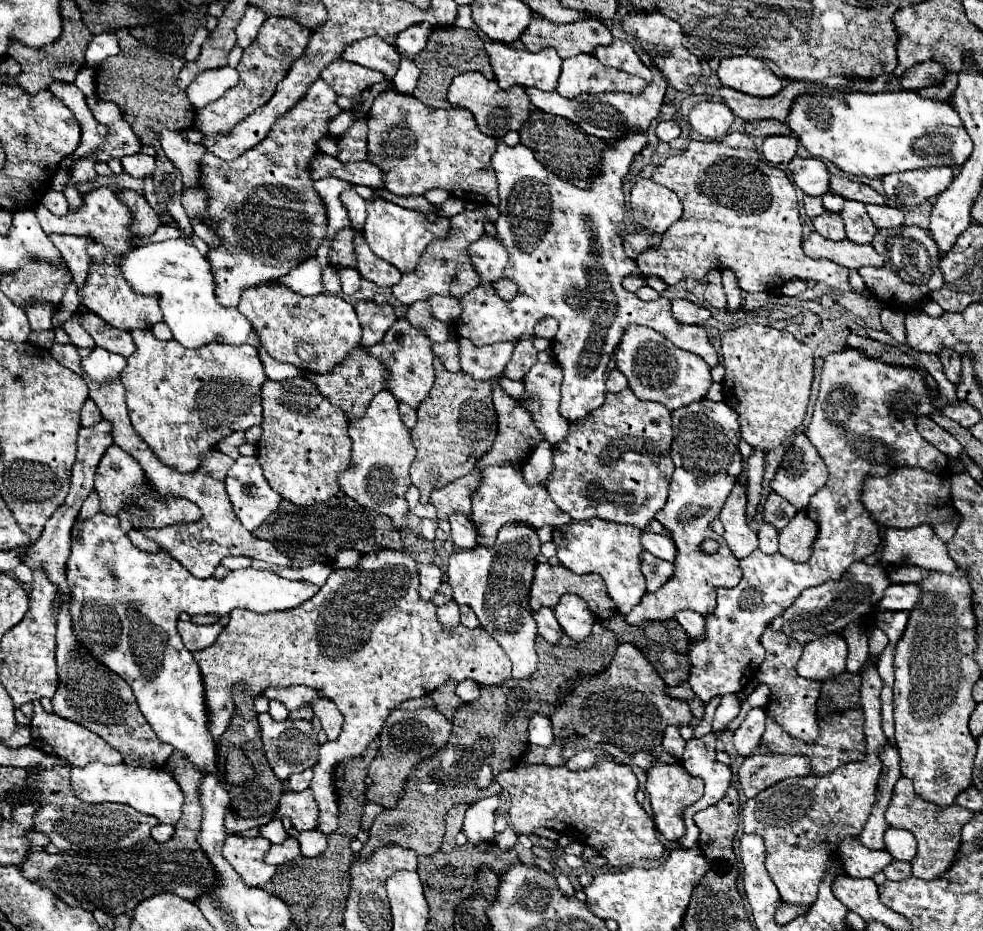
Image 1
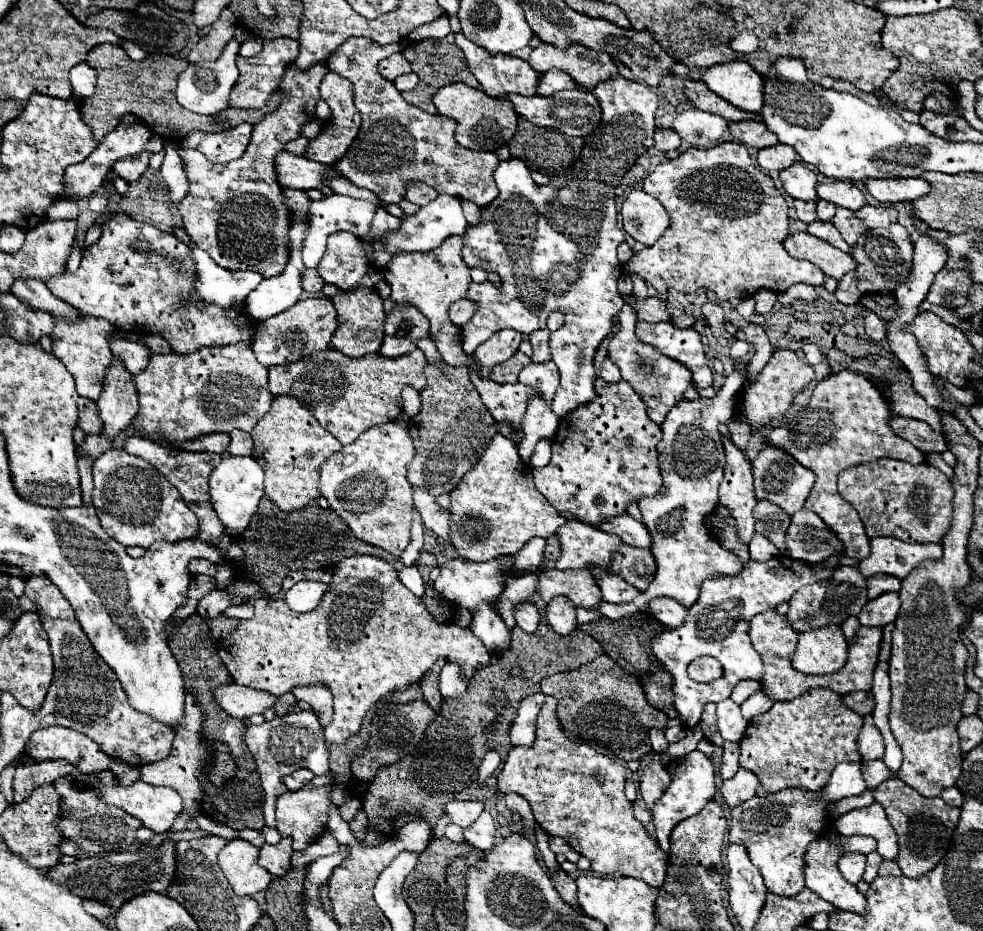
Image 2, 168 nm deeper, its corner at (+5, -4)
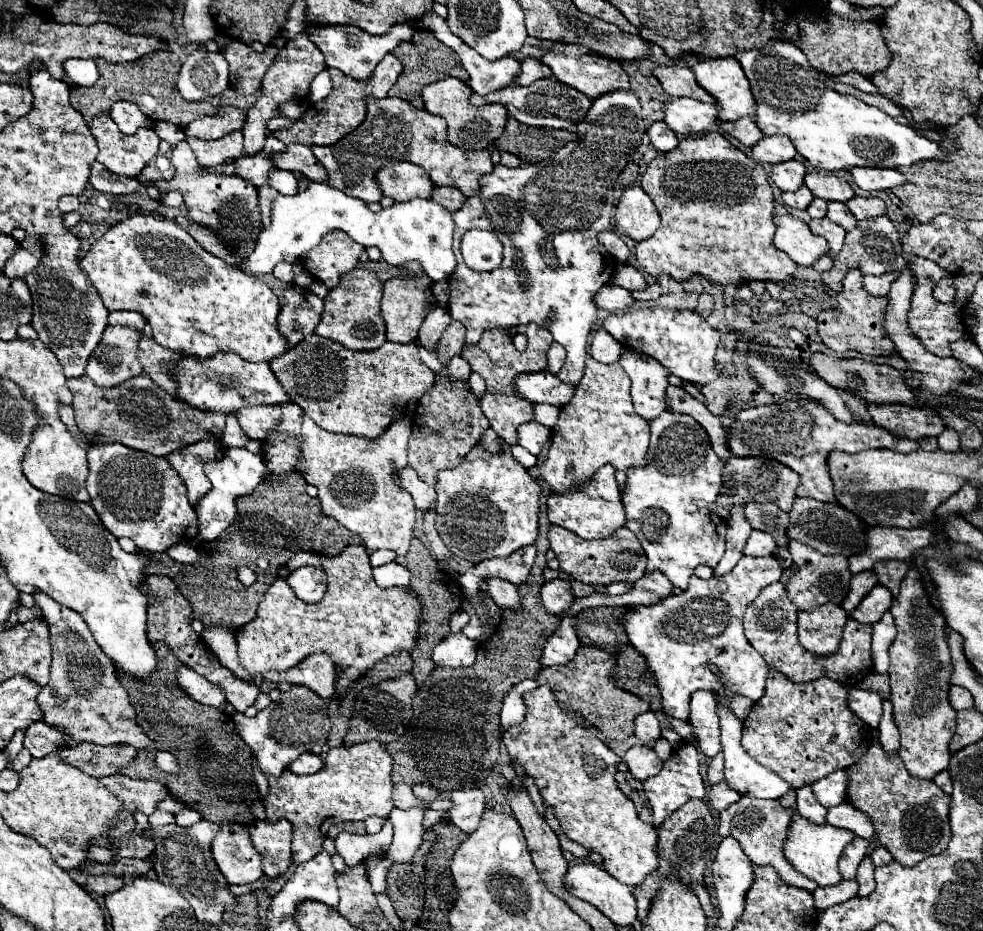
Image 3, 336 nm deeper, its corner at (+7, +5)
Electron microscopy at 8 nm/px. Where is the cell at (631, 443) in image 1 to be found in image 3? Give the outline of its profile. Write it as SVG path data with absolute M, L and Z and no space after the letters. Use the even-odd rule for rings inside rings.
M588 358L580 386L576 386L572 400L560 408L546 460L528 472L534 478L546 480L554 494L566 494L572 486L582 486L592 480L604 464L612 464L622 472L646 466L648 440L650 426L634 412L628 374L618 362L600 364Z

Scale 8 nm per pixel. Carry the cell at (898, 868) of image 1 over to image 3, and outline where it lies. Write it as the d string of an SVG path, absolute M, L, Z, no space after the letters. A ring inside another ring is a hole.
M882 846L874 848L874 852L870 854L870 858L872 858L874 866L886 866L886 864L890 864L890 862L894 860L894 858L892 858L892 854L890 854L886 848L882 848Z

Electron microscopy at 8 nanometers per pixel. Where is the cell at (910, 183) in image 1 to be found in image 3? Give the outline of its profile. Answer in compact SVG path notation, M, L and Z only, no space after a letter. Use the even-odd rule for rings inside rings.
M850 168L854 182L862 190L892 190L894 186L906 184L906 176L898 170L884 168Z

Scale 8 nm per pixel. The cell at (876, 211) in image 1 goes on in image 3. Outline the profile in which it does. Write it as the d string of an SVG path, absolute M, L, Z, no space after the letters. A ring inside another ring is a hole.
M856 196L852 200L846 202L848 210L858 218L858 220L866 220L866 218L876 218L876 216L882 216L886 214L886 204L884 200L880 198L862 198L862 196Z

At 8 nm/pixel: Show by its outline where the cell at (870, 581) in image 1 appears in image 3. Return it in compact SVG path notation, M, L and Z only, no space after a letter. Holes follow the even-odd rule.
M794 540L788 544L788 550L792 554L794 564L800 566L800 570L786 584L788 598L796 604L796 608L806 610L806 612L818 608L818 606L806 606L806 600L816 600L820 606L828 604L828 602L842 604L842 600L848 596L850 578L852 578L852 572L848 568L848 558L844 558L844 556L824 556L824 554L812 550L810 546L804 546L804 544L794 542Z

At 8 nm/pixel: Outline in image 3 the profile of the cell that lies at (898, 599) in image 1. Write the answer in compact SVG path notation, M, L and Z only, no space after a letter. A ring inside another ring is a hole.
M878 584L852 612L852 618L862 624L876 624L882 618L882 614L890 610L890 604L892 604L892 592L888 592L886 586Z

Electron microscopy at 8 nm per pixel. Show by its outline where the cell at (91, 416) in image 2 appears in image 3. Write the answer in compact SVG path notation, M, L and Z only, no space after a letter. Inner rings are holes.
M140 374L126 384L120 384L112 390L98 388L88 376L70 378L68 386L74 394L74 416L82 434L90 444L120 442L134 450L150 452L154 456L168 456L174 450L180 450L188 444L200 440L220 440L226 424L224 414L208 414L192 410L188 404L176 400L164 388L156 386L148 374Z

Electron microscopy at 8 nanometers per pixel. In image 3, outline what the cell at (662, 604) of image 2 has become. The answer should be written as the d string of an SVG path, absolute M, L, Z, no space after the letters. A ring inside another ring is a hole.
M652 572L648 576L642 576L638 582L634 582L634 588L620 596L608 596L604 600L604 606L650 606L658 604L664 598L674 594L672 582L660 574Z

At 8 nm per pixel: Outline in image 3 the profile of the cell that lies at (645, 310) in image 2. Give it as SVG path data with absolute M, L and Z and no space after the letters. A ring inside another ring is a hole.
M608 282L600 288L600 294L596 294L596 304L608 312L626 312L628 308L638 306L638 300L632 298L630 290Z

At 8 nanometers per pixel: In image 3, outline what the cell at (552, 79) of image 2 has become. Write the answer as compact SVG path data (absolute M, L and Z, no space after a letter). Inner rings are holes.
M524 58L522 60L522 72L516 78L516 82L520 86L530 86L540 78L552 78L552 70L534 58Z

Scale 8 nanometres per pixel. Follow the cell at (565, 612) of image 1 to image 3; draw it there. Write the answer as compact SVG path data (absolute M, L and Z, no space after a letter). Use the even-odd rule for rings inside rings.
M550 580L542 586L540 594L542 594L542 604L554 616L566 614L574 602L572 588L570 588L568 580Z

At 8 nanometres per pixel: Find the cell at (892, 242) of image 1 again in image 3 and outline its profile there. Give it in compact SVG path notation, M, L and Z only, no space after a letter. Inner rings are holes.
M878 216L878 218L870 218L870 220L860 220L856 224L854 230L850 230L846 234L844 246L838 252L838 258L834 260L834 268L830 272L822 272L822 280L826 286L830 286L834 292L842 290L842 280L846 276L848 270L856 268L862 274L886 274L888 270L896 270L896 260L902 254L902 242L900 242L900 234L896 230L896 226L892 224L892 220L888 216Z

